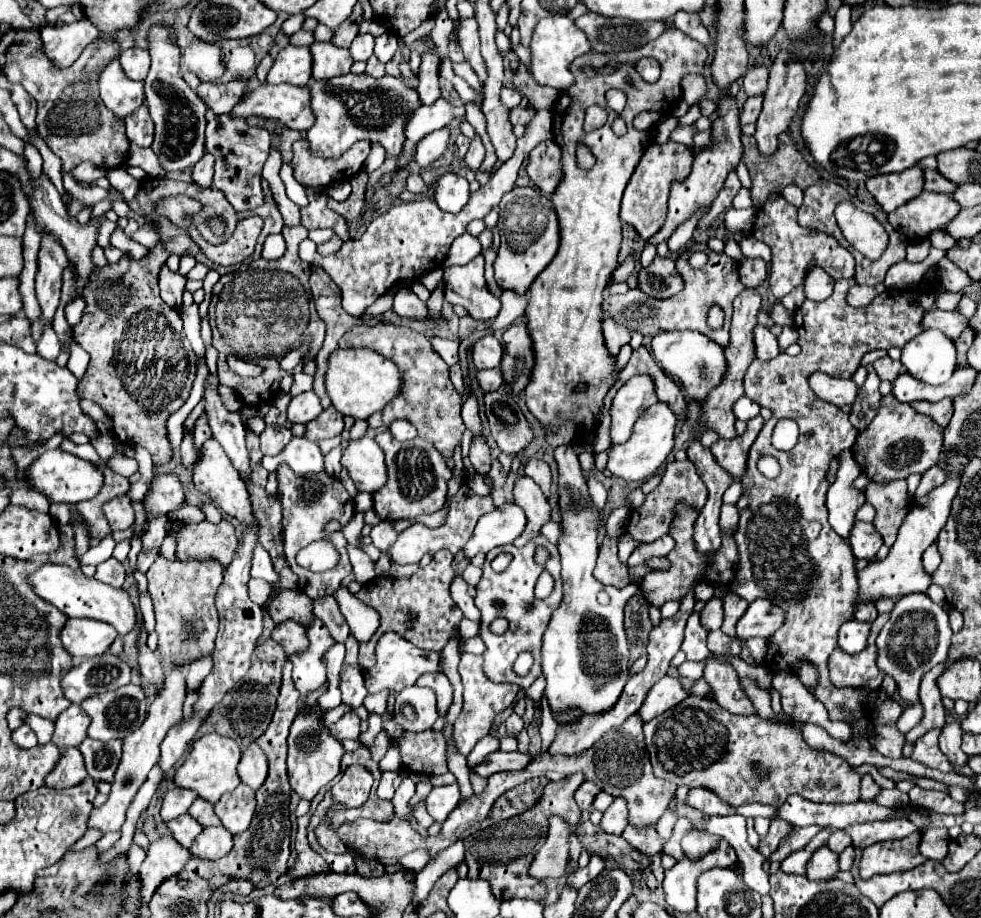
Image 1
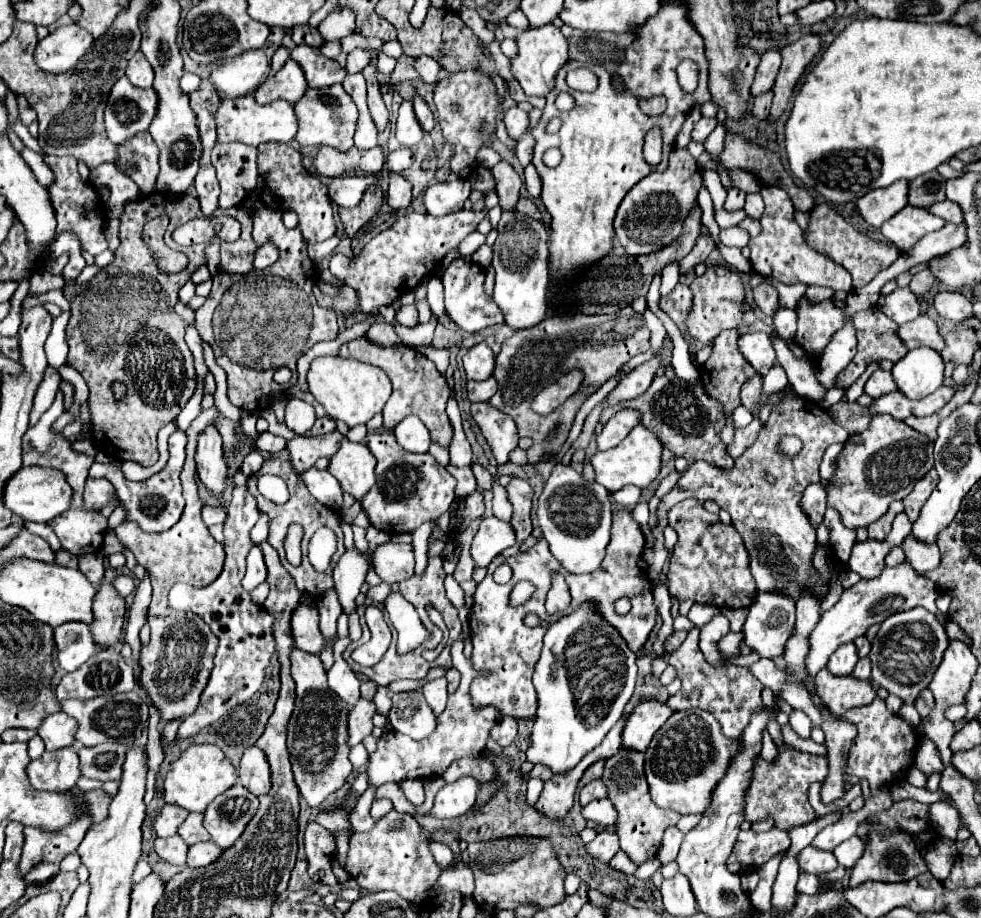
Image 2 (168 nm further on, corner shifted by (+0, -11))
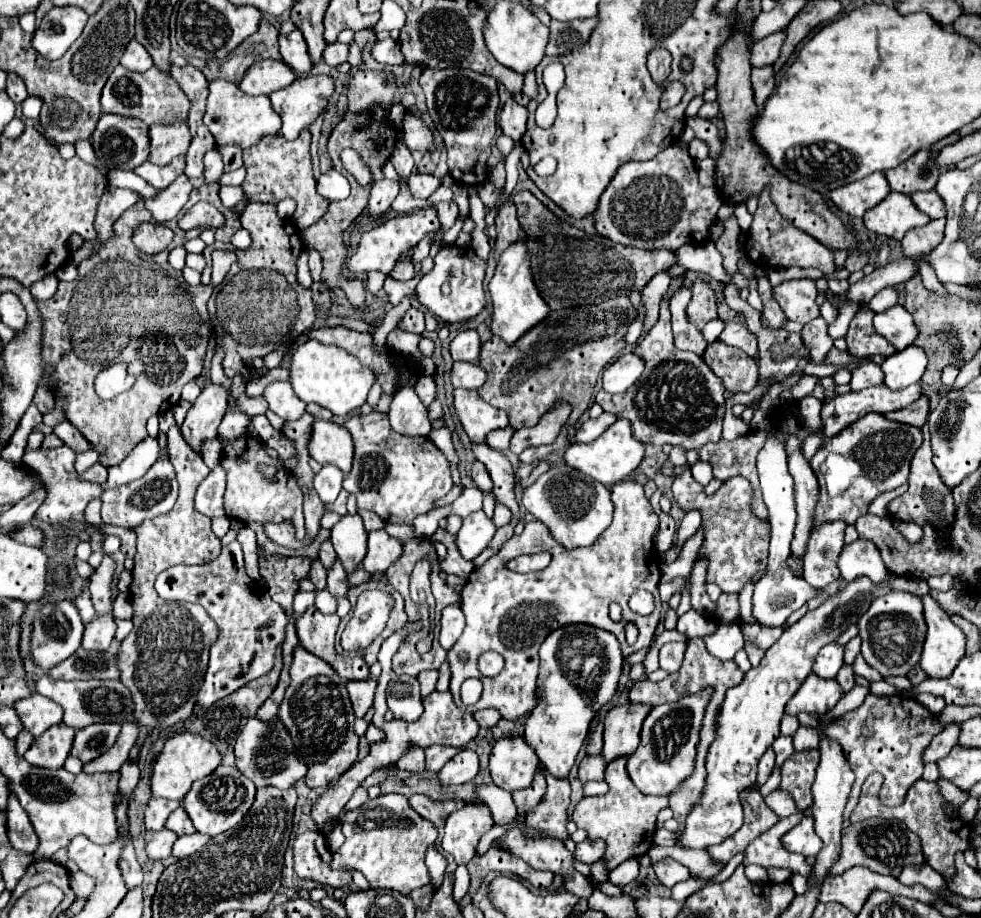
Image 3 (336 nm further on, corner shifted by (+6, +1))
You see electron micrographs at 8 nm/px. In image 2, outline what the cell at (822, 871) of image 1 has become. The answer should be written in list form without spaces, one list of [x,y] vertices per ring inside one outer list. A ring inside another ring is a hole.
[[[807,846],[797,854],[797,862],[799,866],[809,872],[809,874],[823,874],[823,872],[831,872],[837,868],[837,860],[833,856],[833,852],[825,852],[819,850],[815,846]]]

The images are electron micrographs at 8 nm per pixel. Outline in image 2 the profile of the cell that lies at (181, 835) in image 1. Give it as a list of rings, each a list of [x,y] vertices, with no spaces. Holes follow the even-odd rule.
[[[171,836],[171,838],[167,838],[167,840],[157,838],[157,840],[153,842],[153,848],[155,848],[155,852],[159,854],[159,858],[165,860],[167,864],[173,864],[173,866],[185,864],[187,844],[183,844],[183,838],[181,838],[181,836]]]

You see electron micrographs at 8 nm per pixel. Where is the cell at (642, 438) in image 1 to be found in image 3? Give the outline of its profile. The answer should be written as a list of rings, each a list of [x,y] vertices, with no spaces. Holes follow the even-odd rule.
[[[619,418],[613,426],[609,426],[609,428],[607,428],[597,440],[593,440],[591,444],[573,444],[573,446],[569,446],[567,452],[563,454],[565,462],[567,462],[571,468],[575,468],[575,470],[579,470],[579,472],[583,472],[583,474],[587,474],[587,476],[591,476],[593,480],[597,480],[597,482],[601,482],[601,484],[605,484],[605,486],[613,486],[613,484],[625,480],[625,478],[641,464],[643,456],[645,456],[645,446],[643,446],[639,440],[633,438],[631,424],[629,424],[629,420],[625,420],[625,418]]]

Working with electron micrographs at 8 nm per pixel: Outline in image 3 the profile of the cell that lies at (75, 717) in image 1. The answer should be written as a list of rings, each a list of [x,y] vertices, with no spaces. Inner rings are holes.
[[[33,692],[29,698],[19,700],[15,704],[15,710],[17,710],[25,730],[29,730],[33,736],[41,736],[41,732],[45,732],[53,724],[63,722],[61,720],[63,708],[37,692]]]

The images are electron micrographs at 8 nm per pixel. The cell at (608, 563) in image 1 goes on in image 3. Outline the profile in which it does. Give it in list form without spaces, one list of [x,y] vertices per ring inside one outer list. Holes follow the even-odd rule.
[[[623,480],[611,488],[611,500],[615,504],[613,522],[609,528],[595,540],[589,548],[565,550],[557,544],[545,524],[539,520],[525,524],[523,534],[507,540],[497,554],[493,554],[483,566],[475,568],[461,590],[461,610],[465,614],[465,630],[455,646],[449,650],[451,664],[451,694],[455,704],[465,712],[477,712],[483,708],[495,708],[505,720],[515,720],[523,714],[529,714],[535,708],[535,682],[539,656],[537,650],[545,636],[571,622],[587,622],[591,626],[613,632],[621,642],[621,652],[627,658],[629,654],[649,648],[659,616],[662,616],[662,601],[658,584],[661,572],[659,558],[651,544],[651,536],[659,524],[657,514],[653,512],[649,500],[643,494],[643,484],[633,480]],[[547,550],[551,552],[551,564],[541,572],[517,574],[507,570],[503,564],[519,554],[535,554]],[[637,590],[647,590],[655,596],[655,612],[649,616],[639,616],[627,606],[629,596]],[[619,602],[623,608],[623,618],[619,622],[609,618],[609,604]],[[633,620],[639,628],[639,638],[633,646],[625,642],[625,622]],[[495,650],[505,658],[505,666],[499,676],[485,678],[477,670],[479,654]],[[461,652],[467,652],[467,660],[459,658]],[[467,678],[479,678],[483,682],[481,700],[473,706],[465,706],[459,696],[459,688]]]

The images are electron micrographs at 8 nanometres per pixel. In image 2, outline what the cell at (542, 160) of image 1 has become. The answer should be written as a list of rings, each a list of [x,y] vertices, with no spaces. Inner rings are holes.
[[[533,164],[525,166],[525,186],[527,186],[527,190],[529,190],[529,194],[533,198],[539,198],[539,194],[541,194],[541,180],[539,180],[539,174],[537,174]]]

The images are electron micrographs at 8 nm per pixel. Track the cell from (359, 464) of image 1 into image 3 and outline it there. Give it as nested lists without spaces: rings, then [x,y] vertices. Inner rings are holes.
[[[315,420],[309,454],[321,466],[333,464],[343,474],[349,474],[349,468],[353,466],[353,438],[349,436],[349,430],[341,424]]]

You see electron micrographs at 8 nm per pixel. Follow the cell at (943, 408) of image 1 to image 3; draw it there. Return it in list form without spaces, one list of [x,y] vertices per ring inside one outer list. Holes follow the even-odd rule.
[[[921,396],[917,402],[913,402],[907,408],[901,408],[901,410],[887,414],[889,420],[911,424],[911,426],[917,426],[917,428],[921,428],[927,422],[927,416],[929,416],[929,398],[927,396]]]

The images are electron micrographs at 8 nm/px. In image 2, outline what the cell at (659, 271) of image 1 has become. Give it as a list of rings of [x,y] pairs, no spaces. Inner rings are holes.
[[[677,284],[675,290],[669,296],[661,298],[661,308],[679,326],[679,330],[685,336],[685,340],[689,340],[689,336],[687,336],[687,324],[685,322],[687,322],[687,316],[691,312],[691,306],[693,306],[693,294],[691,294],[689,286],[685,286],[685,284]]]

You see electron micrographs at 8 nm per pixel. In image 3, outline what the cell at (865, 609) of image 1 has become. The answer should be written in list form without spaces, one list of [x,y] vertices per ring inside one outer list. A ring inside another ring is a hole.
[[[859,636],[851,638],[851,640],[845,644],[845,664],[853,664],[855,656],[859,654],[859,648],[861,648],[861,638],[859,638]]]

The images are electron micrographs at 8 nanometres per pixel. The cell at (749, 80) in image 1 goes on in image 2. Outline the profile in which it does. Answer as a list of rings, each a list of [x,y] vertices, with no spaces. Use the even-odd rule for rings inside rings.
[[[769,50],[761,56],[761,62],[757,66],[757,76],[755,76],[753,86],[751,86],[753,96],[759,96],[759,94],[773,88],[779,66],[781,66],[781,52],[779,50]]]

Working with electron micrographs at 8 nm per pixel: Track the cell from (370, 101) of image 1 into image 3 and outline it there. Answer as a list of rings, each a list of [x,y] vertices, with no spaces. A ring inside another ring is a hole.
[[[307,76],[297,78],[283,90],[273,92],[271,104],[283,120],[283,136],[287,140],[297,138],[301,128],[309,128],[315,118],[327,108],[327,100],[335,92],[335,80],[331,76]]]

